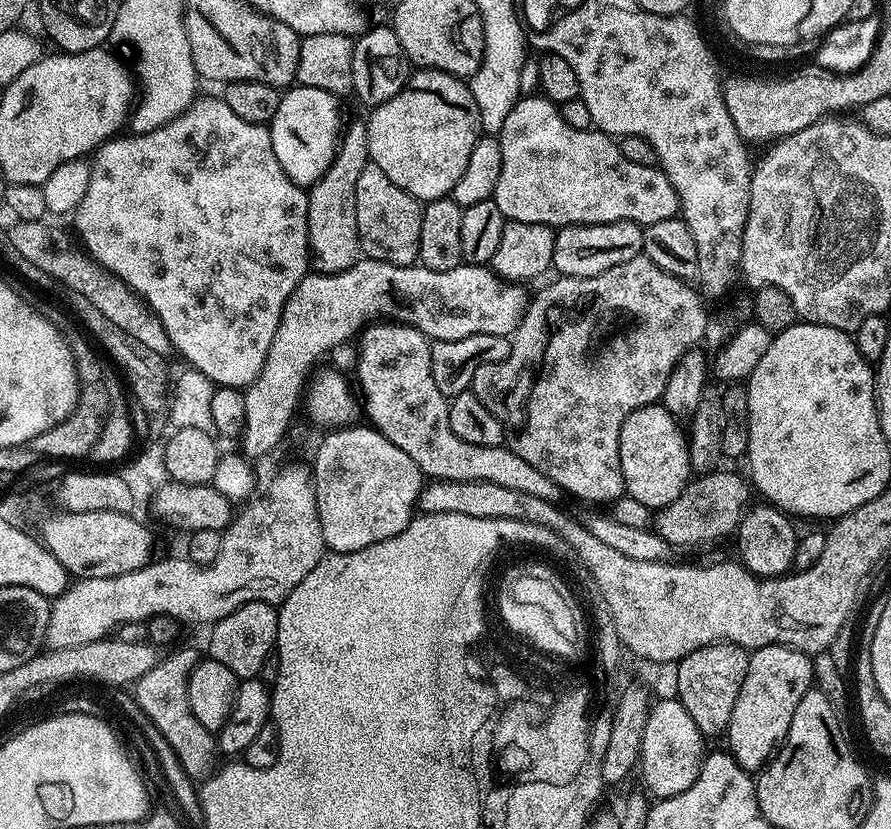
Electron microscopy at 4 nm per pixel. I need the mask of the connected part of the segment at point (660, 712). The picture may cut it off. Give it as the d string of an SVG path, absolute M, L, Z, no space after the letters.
M657 699L650 707L643 728L638 774L644 782L643 789L655 799L673 797L688 790L697 780L706 755L705 737L680 700Z

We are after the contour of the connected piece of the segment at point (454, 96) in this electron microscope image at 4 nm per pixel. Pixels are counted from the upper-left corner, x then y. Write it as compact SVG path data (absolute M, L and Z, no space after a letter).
M433 68L416 70L409 75L404 89L394 98L375 105L371 109L372 117L366 120L368 130L368 158L394 182L402 186L406 194L415 200L427 202L443 200L454 190L454 182L462 178L466 162L470 162L470 150L474 150L482 135L478 106L472 97L472 89L461 77L451 76Z

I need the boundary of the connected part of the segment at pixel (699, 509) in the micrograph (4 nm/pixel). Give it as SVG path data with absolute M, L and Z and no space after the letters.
M717 470L697 475L689 479L687 486L665 508L655 509L650 524L657 536L660 536L673 549L692 548L695 544L708 544L737 531L740 517L746 511L749 485L736 472Z

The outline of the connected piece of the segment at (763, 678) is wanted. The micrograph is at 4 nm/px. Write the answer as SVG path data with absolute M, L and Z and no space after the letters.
M771 644L755 649L749 655L746 678L742 681L742 690L738 690L738 702L734 702L734 714L730 714L730 726L726 733L727 751L736 759L738 766L747 770L749 774L756 774L767 765L784 743L798 702L802 702L802 698L813 684L813 661L807 652L799 652L796 648L787 648L781 644Z

